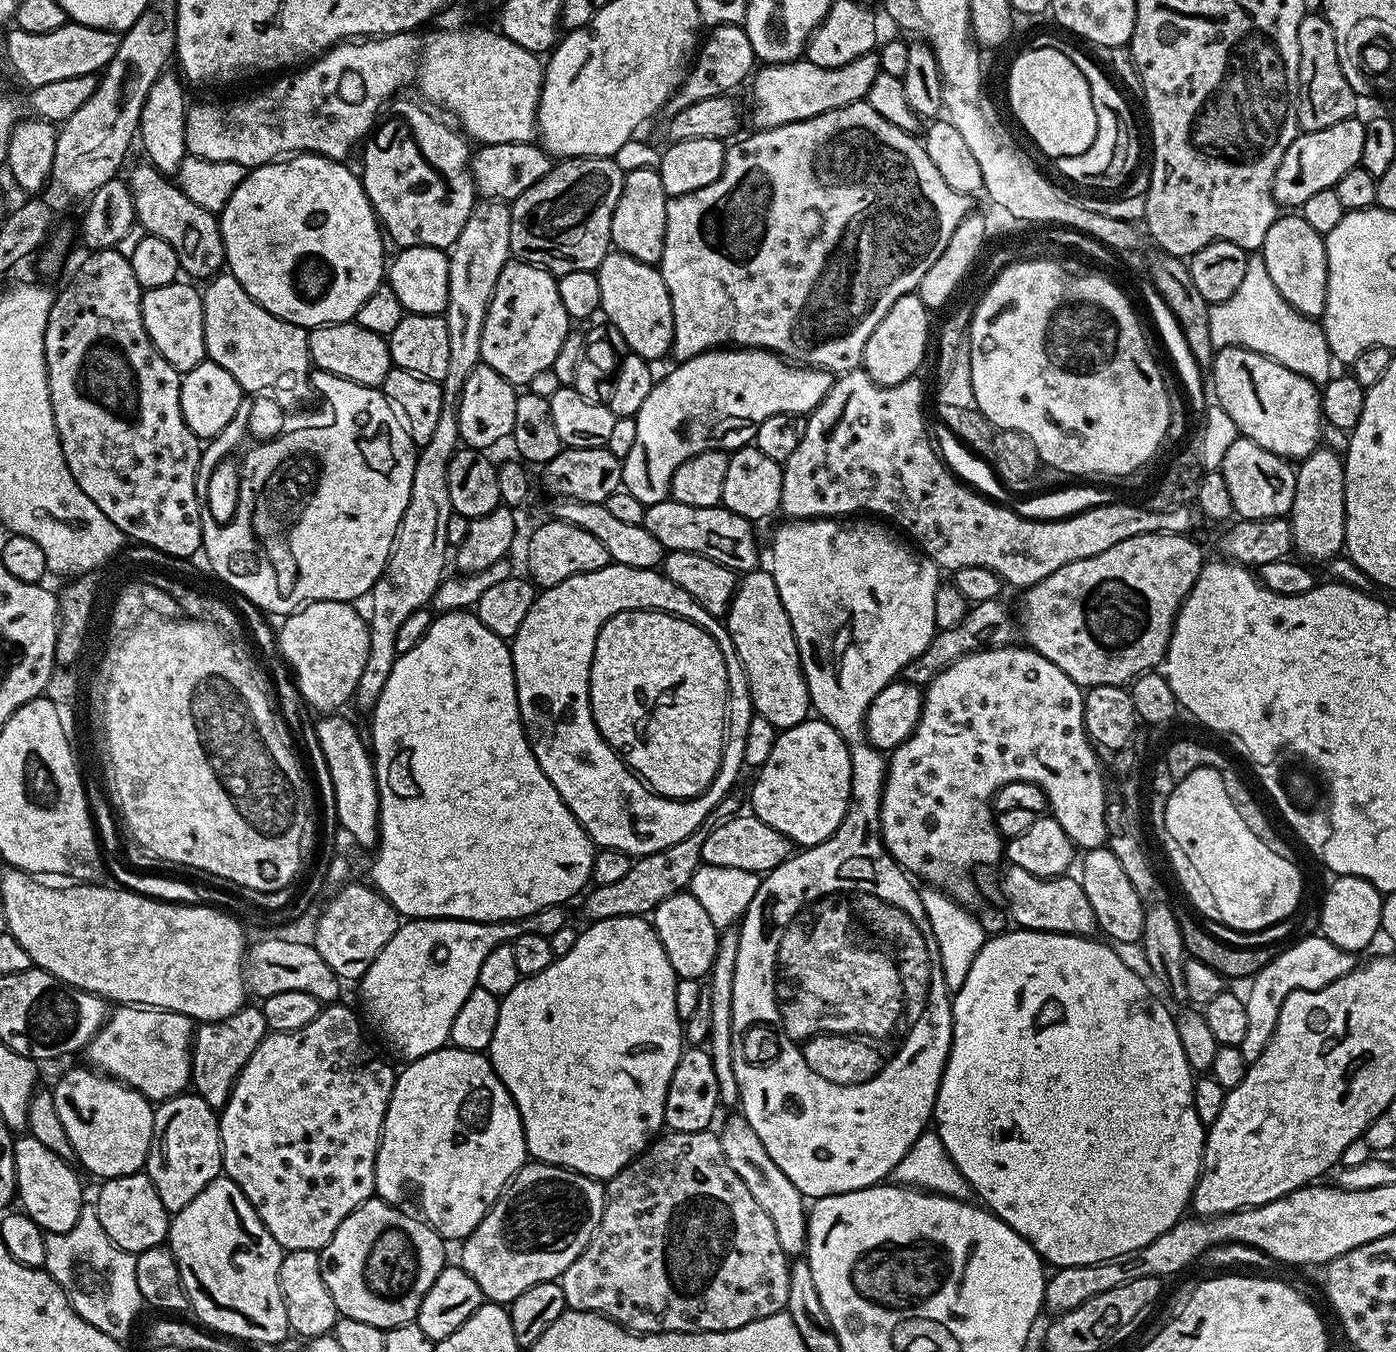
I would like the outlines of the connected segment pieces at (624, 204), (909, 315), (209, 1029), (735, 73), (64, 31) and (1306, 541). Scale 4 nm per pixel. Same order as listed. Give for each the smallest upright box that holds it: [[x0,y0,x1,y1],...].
[[612,167,669,265],[862,292,930,386],[190,1006,269,1109],[670,24,758,112],[6,21,121,88],[1290,446,1346,562]]

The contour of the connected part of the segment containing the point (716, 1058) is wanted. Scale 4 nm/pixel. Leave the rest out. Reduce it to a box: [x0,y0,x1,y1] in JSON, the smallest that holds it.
[706,926,740,1110]

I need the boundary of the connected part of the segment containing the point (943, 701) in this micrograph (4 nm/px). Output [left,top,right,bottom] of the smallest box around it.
[878,646,1110,906]

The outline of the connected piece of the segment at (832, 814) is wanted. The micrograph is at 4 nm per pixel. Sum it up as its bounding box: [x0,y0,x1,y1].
[751,718,852,847]

